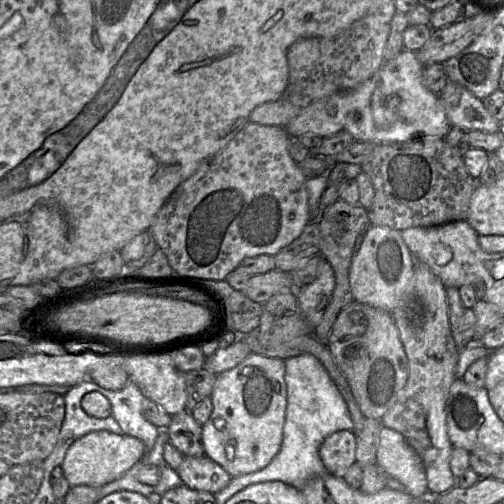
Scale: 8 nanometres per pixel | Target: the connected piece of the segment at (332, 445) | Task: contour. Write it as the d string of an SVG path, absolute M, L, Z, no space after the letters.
M340 430L324 439L319 448L319 457L329 474L344 478L347 470L356 462L356 447L355 433Z

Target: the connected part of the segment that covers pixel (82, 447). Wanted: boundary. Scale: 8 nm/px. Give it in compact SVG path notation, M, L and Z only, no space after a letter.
M100 430L91 432L76 440L69 447L61 468L63 476L71 486L101 487L122 476L139 462L145 454L145 445L138 438Z

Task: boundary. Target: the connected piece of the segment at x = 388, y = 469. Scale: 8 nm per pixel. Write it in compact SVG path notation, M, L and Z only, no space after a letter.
M383 426L377 448L376 462L388 476L404 485L404 491L415 499L428 497L423 463L402 434Z

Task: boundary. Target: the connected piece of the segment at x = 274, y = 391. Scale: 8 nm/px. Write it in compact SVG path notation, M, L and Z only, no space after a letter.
M251 353L235 368L217 375L211 393L213 411L202 426L204 453L232 477L265 468L280 451L287 408L285 360Z

